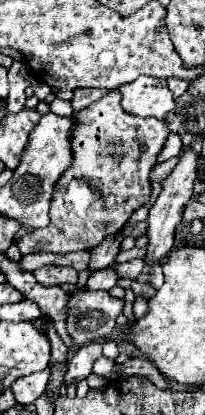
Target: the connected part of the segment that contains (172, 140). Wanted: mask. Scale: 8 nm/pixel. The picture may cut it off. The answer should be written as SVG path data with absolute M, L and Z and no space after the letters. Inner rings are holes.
M170 133L164 149L158 155L157 164L170 158L177 157L182 148L183 143L180 136L178 136L178 134Z

